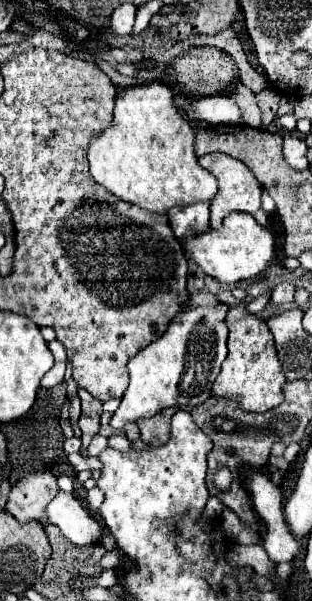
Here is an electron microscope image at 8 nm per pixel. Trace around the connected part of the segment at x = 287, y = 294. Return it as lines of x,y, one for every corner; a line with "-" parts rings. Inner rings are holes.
280,283
276,289
274,289
274,295
272,295
272,303
280,305
280,303
290,303
294,299
294,293
296,293
296,285
294,283

